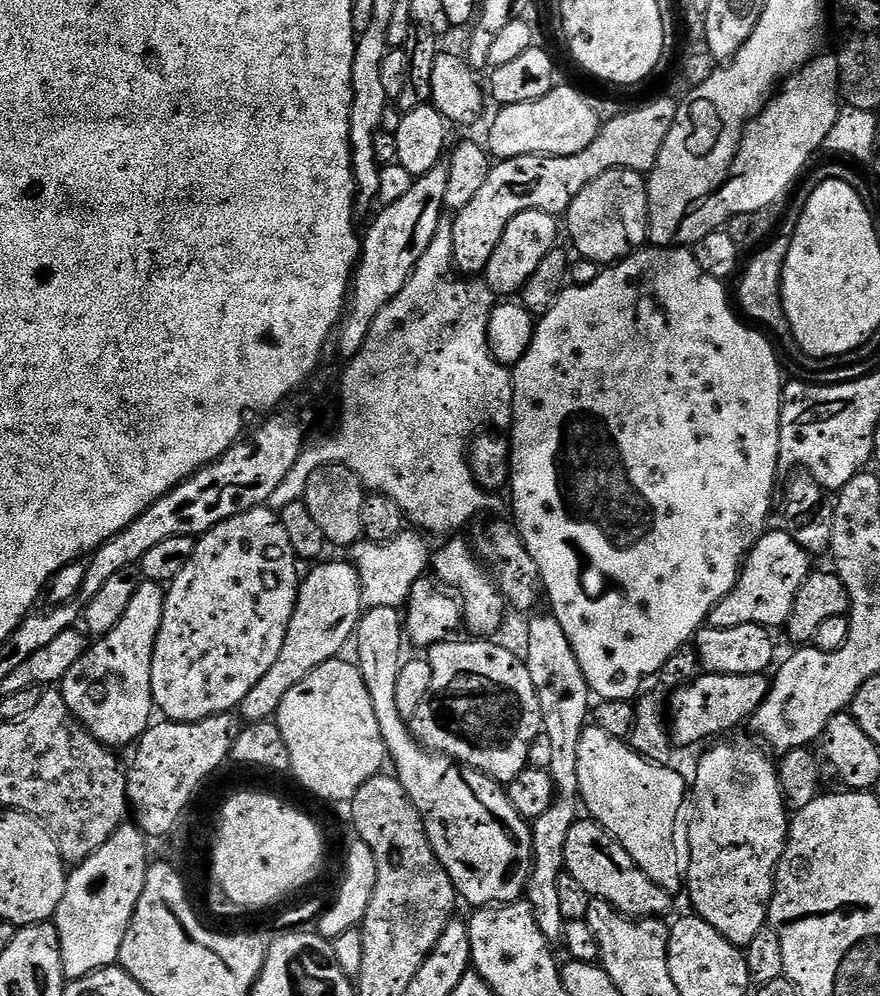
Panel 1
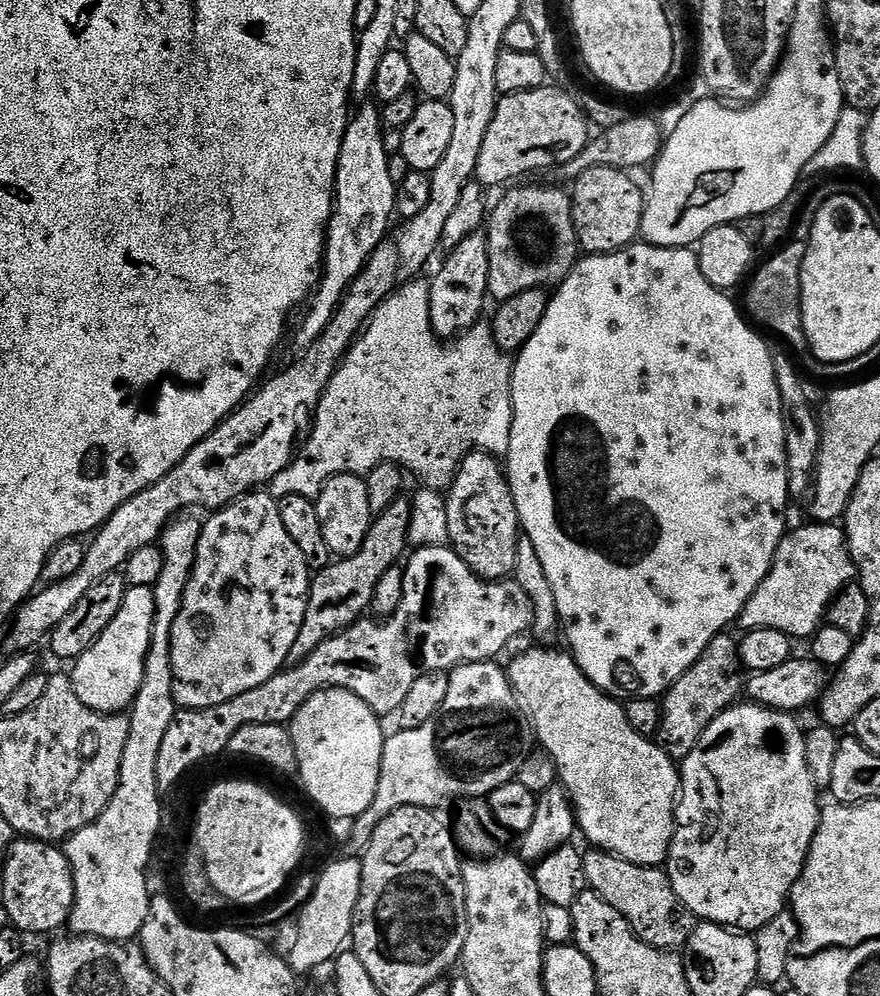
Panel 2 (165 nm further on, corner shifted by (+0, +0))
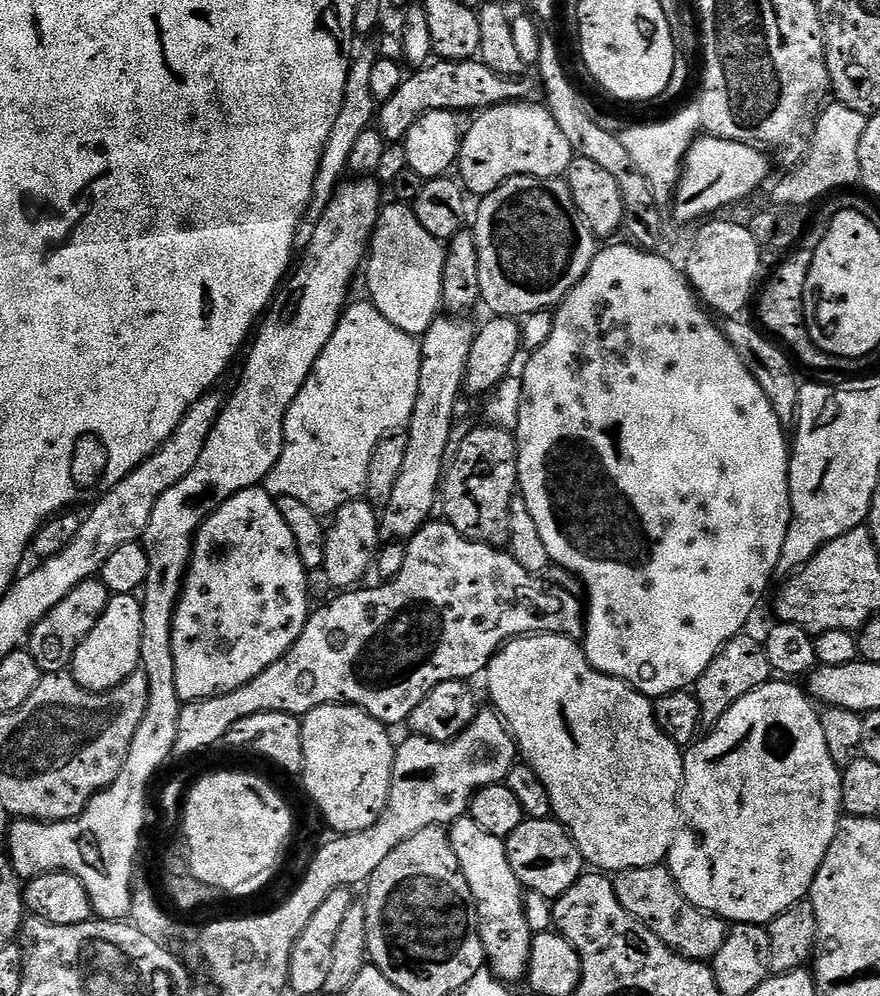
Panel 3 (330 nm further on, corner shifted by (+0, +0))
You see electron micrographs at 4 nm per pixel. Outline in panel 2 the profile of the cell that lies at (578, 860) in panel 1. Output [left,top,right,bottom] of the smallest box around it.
[584,850,698,950]

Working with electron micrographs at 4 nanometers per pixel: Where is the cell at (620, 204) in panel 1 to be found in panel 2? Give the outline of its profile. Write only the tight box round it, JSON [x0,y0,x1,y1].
[571,168,645,256]

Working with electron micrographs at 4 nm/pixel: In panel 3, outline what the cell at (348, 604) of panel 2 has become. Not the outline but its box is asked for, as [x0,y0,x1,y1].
[379,314,476,541]

